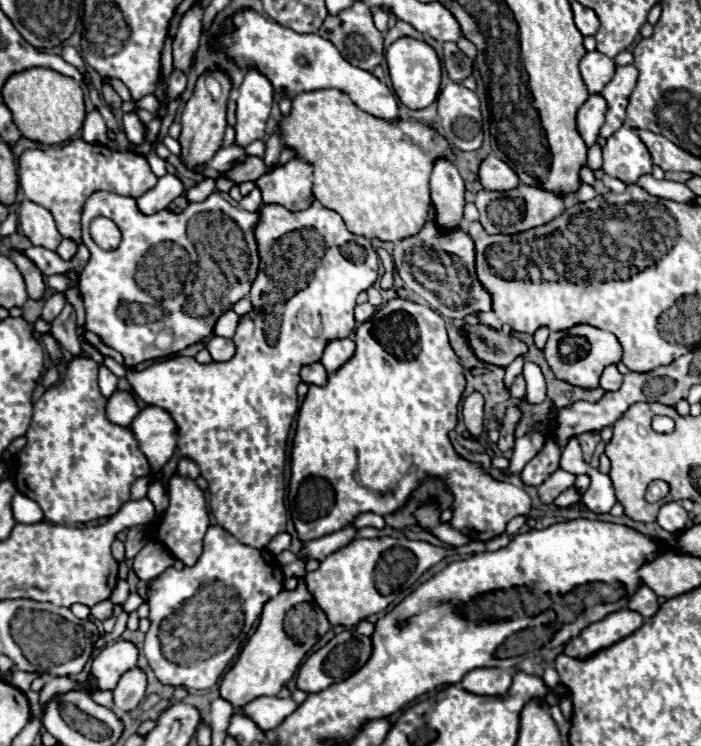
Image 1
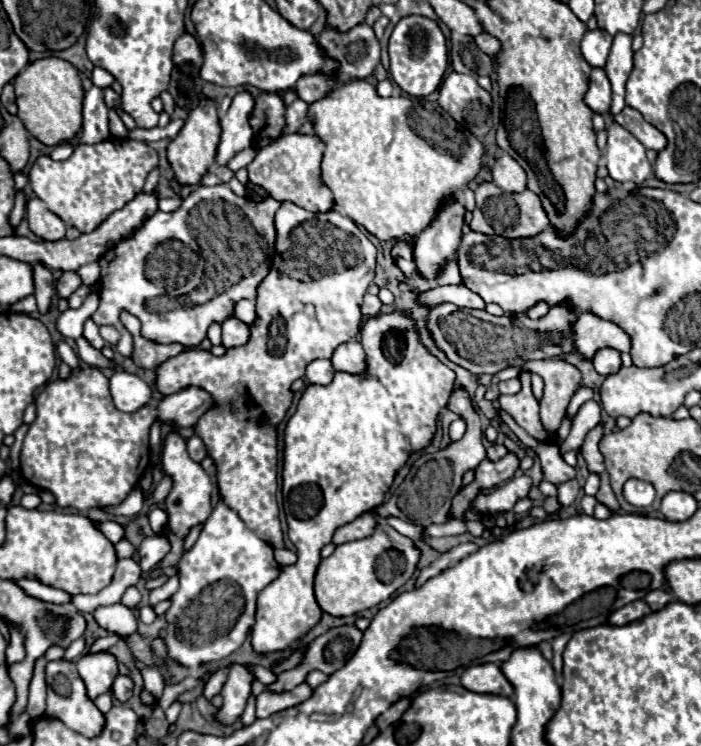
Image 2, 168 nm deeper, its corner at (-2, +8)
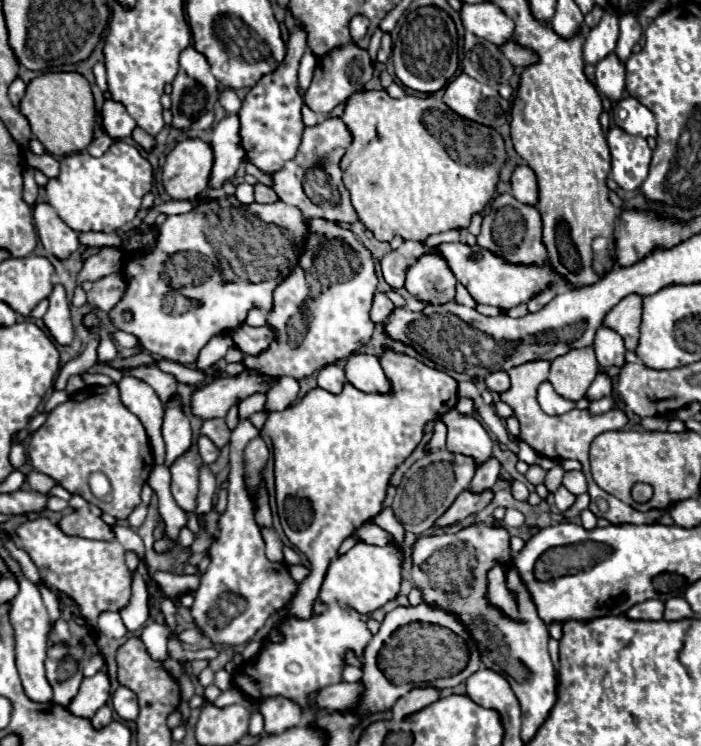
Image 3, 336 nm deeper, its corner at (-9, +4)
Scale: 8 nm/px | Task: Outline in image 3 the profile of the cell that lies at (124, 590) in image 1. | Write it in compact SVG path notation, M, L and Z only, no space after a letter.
M136 570L133 573L132 598L126 608L120 610L122 622L128 628L128 632L138 634L144 628L144 622L148 620L148 586L140 572Z

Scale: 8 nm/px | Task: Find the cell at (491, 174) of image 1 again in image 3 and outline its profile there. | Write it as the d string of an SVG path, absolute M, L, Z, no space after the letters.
M522 164L514 170L512 174L512 194L516 200L536 206L538 204L538 182L536 174L532 172L530 166Z

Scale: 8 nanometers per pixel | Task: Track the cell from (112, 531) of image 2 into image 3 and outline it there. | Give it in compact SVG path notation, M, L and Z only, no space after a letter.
M74 510L58 522L58 528L66 536L80 536L80 538L94 538L94 540L114 540L112 528L96 518L90 510Z

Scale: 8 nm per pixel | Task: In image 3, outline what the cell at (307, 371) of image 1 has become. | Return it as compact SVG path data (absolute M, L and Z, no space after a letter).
M330 364L318 372L318 386L332 392L332 394L340 394L344 384L346 384L346 376L344 376L344 370L340 366Z

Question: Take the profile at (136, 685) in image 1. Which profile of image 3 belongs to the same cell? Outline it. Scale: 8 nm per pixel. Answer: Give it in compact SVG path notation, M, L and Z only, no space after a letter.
M120 686L112 694L112 706L120 720L128 722L128 720L136 720L136 716L138 716L138 698L130 688Z

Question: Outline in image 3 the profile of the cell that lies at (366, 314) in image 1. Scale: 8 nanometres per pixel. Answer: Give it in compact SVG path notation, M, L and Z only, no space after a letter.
M376 292L376 294L374 294L372 312L370 312L372 322L376 322L376 324L384 322L384 320L392 314L392 310L394 310L394 304L388 300L388 296L386 296L386 294L382 294L382 292Z

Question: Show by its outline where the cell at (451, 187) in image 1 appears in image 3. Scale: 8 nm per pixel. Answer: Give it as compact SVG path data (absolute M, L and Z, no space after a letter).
M422 256L408 270L404 288L426 304L446 304L454 298L456 278L440 256Z

